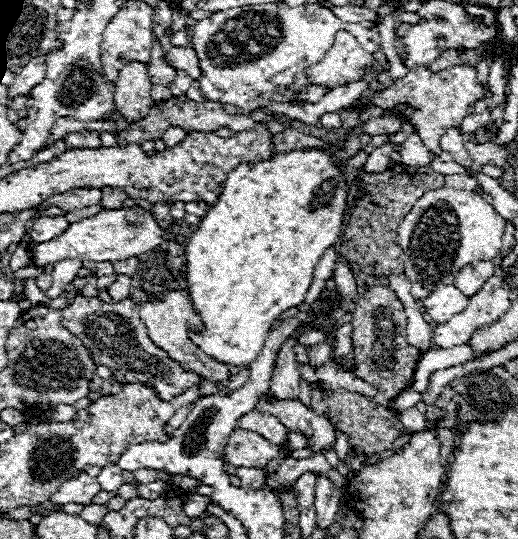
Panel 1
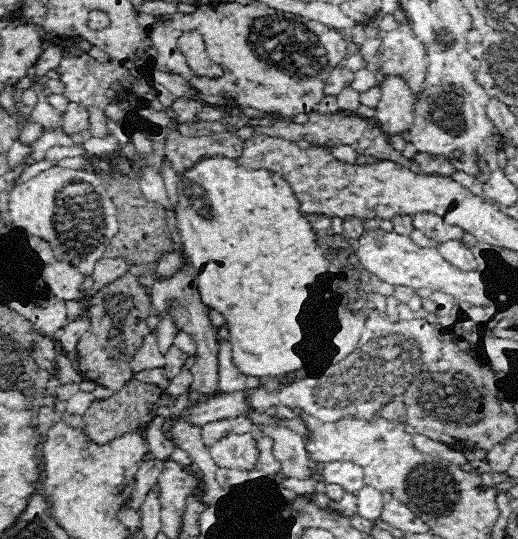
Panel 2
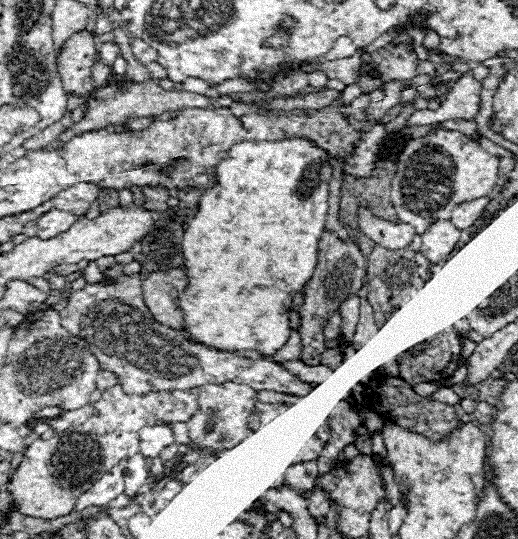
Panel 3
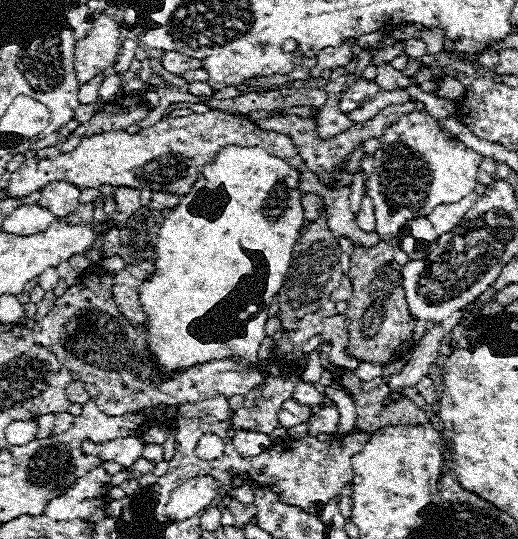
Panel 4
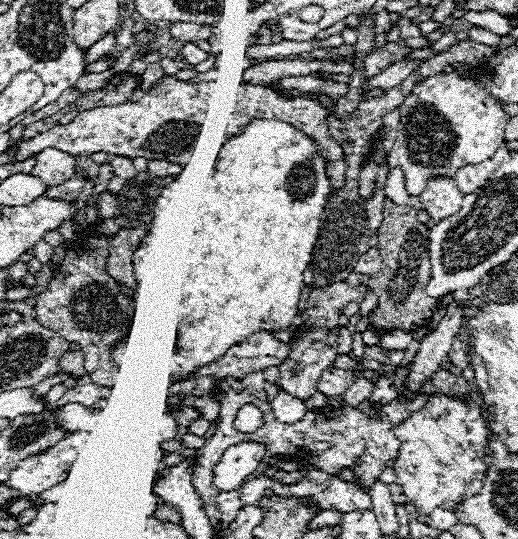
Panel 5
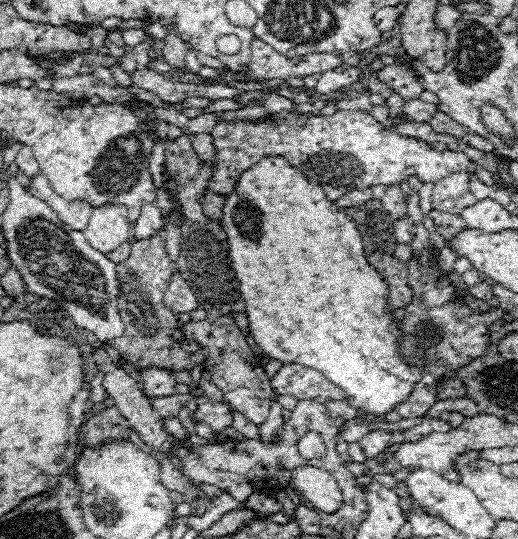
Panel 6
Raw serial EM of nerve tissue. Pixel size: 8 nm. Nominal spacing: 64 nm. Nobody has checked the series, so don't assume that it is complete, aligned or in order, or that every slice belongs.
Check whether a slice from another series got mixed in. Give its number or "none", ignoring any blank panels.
none

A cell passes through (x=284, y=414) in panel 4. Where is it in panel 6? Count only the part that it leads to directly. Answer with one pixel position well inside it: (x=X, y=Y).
(x=217, y=416)

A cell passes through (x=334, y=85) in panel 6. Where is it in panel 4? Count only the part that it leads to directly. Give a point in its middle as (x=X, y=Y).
(x=198, y=89)

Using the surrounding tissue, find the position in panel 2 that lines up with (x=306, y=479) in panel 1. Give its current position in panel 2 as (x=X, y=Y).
(x=174, y=477)

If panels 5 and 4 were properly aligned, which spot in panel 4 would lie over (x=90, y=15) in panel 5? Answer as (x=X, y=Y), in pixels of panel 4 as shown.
(x=90, y=43)

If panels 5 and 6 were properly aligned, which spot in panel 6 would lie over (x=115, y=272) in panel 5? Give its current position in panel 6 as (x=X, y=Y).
(x=401, y=302)

